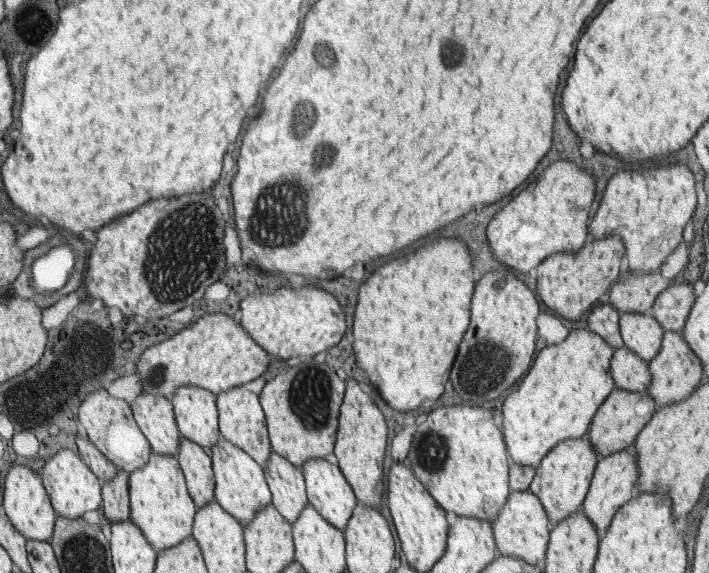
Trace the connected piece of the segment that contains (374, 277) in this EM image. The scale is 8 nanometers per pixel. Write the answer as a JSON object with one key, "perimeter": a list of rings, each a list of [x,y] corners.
{"perimeter":[[[460,238],[430,240],[416,248],[416,252],[408,252],[406,256],[376,266],[376,270],[360,288],[352,324],[356,365],[366,370],[372,384],[376,384],[382,398],[394,410],[411,415],[411,411],[418,410],[426,398],[436,402],[444,392],[458,344],[462,342],[470,320],[470,298],[475,292],[472,261],[466,241]]]}

